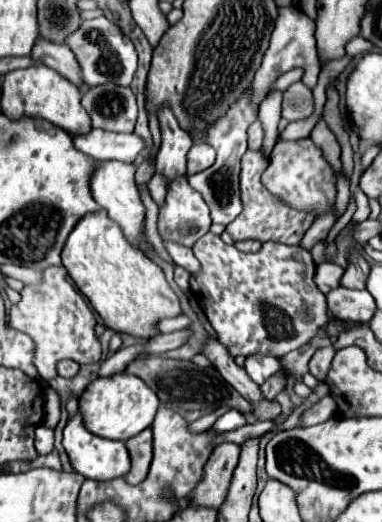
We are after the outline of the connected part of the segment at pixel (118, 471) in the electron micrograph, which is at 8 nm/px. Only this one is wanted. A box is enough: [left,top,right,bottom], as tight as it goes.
[62,411,130,481]

